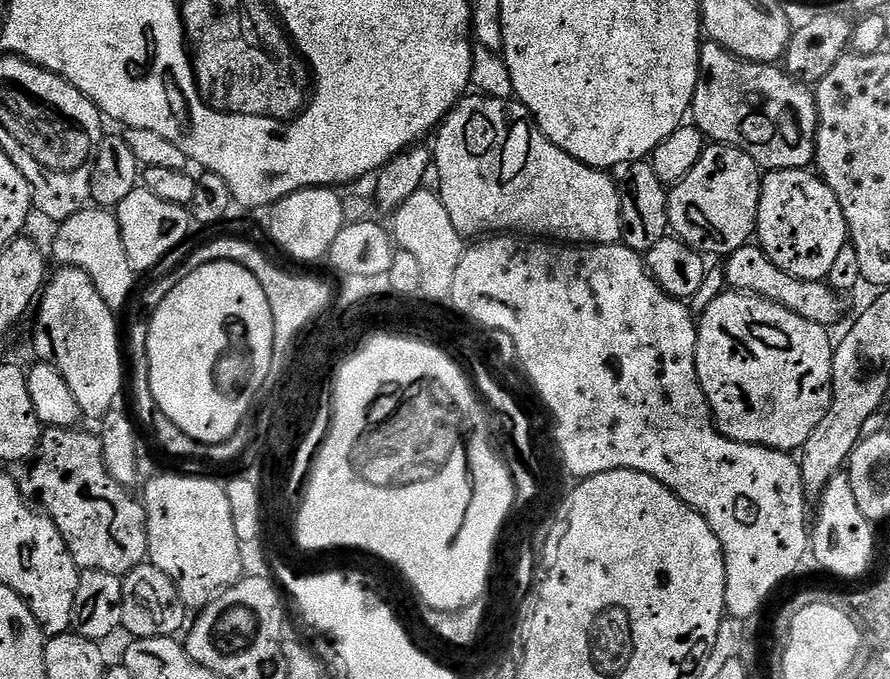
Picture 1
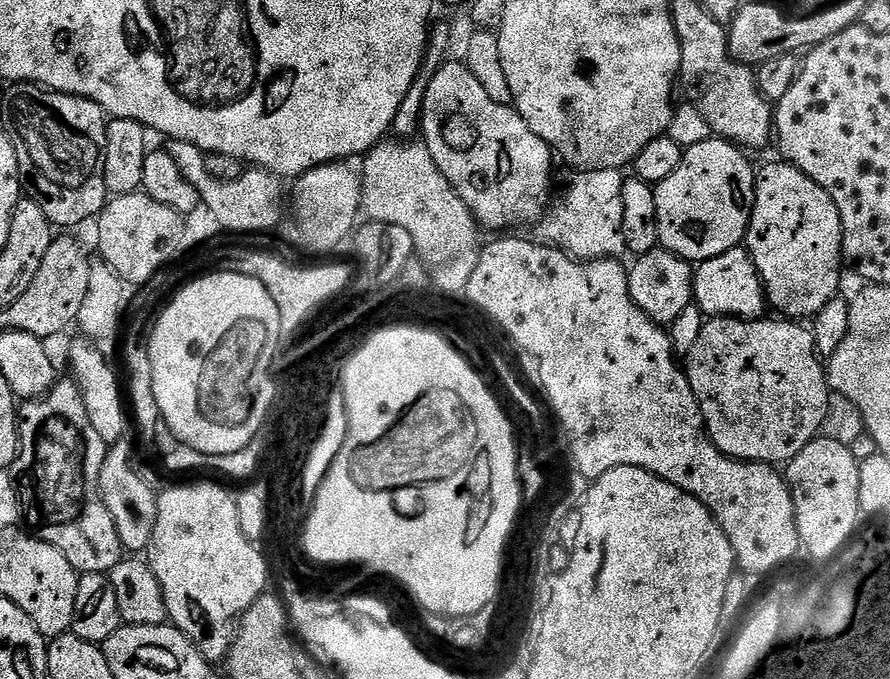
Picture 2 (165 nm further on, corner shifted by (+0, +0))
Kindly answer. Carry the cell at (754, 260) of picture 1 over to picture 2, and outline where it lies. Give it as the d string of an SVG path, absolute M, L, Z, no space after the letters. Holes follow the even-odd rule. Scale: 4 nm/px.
M744 246L726 250L726 254L718 254L718 258L699 261L692 274L692 298L708 318L734 316L741 320L758 320L770 308L764 284Z

